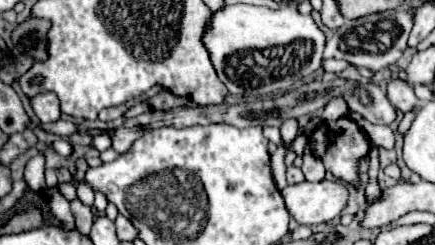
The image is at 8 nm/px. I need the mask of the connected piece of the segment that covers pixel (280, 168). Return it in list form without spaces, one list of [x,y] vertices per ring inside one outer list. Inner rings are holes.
[[[285,144],[281,148],[277,148],[277,152],[271,156],[271,168],[273,168],[273,180],[277,184],[279,190],[283,190],[287,186],[285,182],[285,164],[283,164],[283,158],[285,158]]]

